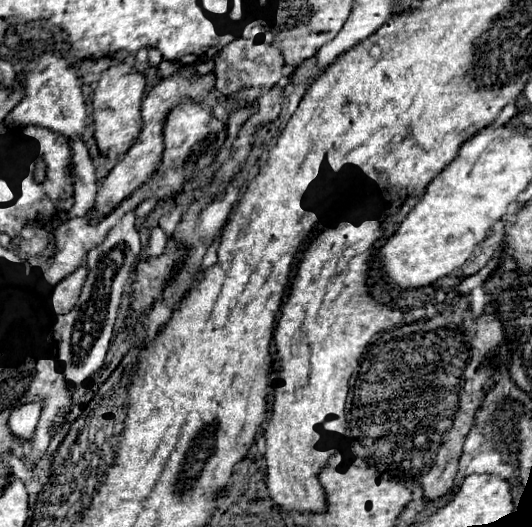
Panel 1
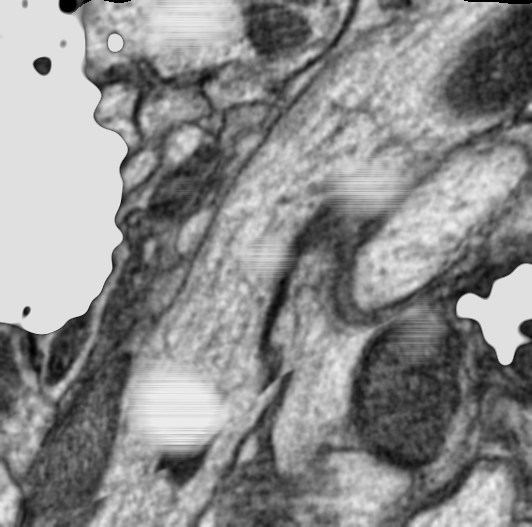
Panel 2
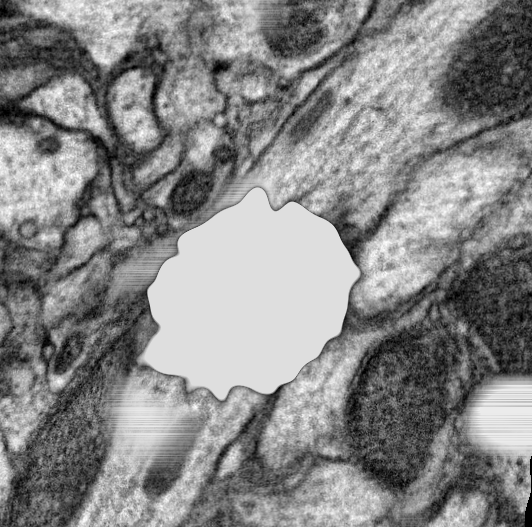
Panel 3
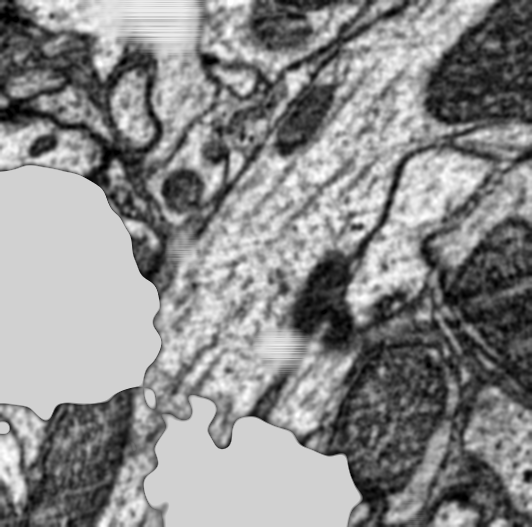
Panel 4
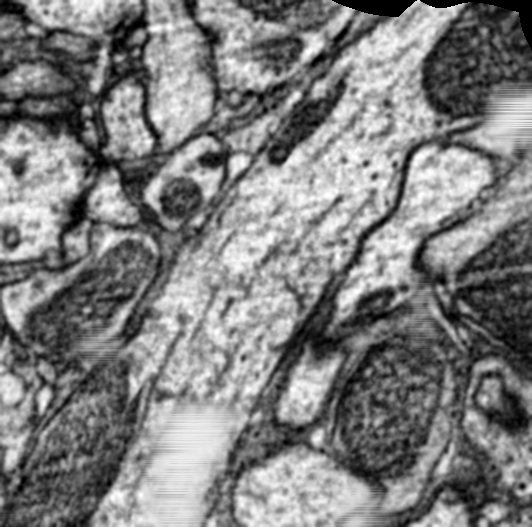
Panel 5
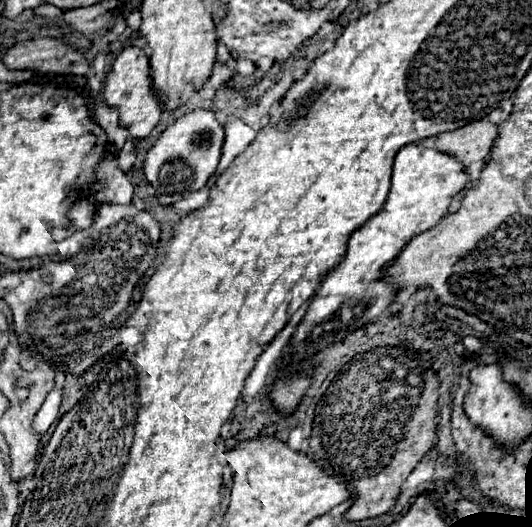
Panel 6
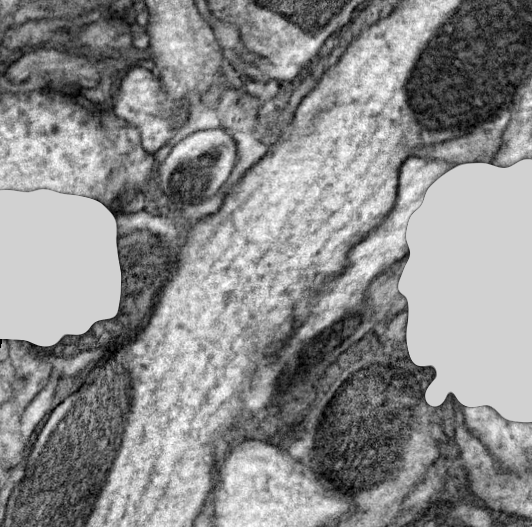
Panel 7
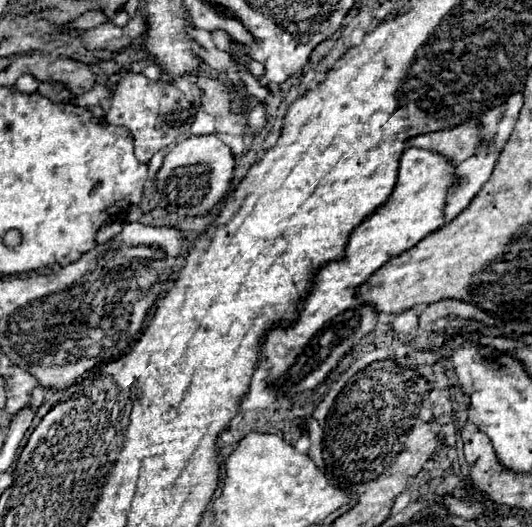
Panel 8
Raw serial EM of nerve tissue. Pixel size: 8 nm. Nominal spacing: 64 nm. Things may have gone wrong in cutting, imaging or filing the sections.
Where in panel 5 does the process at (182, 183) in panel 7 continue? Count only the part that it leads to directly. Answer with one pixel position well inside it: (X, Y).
(191, 179)

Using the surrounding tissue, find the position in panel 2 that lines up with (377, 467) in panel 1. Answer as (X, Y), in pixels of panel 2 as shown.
(387, 451)

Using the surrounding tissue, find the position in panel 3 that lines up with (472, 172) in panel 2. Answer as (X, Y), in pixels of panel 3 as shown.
(482, 164)

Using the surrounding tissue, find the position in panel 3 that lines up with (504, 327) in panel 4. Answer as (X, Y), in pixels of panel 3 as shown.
(500, 327)

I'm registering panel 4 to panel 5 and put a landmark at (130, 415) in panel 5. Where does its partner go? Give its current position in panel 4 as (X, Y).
(124, 423)

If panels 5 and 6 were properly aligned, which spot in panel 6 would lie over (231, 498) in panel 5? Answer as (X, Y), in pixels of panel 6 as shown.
(228, 517)

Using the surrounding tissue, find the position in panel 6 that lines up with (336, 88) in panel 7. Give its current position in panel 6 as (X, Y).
(330, 73)

